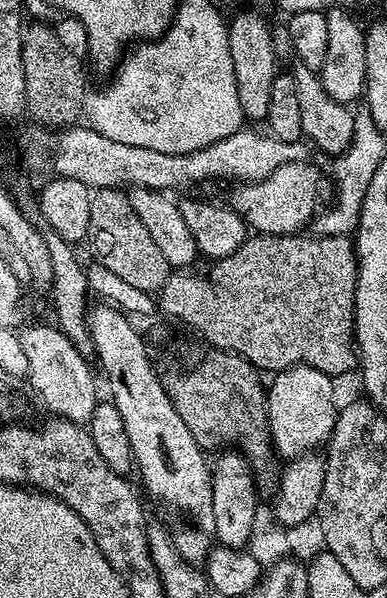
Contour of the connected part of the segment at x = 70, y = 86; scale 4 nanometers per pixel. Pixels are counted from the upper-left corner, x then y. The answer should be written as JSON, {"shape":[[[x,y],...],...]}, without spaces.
{"shape":[[[26,23],[22,27],[23,74],[25,74],[26,115],[31,116],[36,125],[61,130],[76,125],[84,115],[87,104],[87,76],[78,56],[52,32],[45,24]]]}

